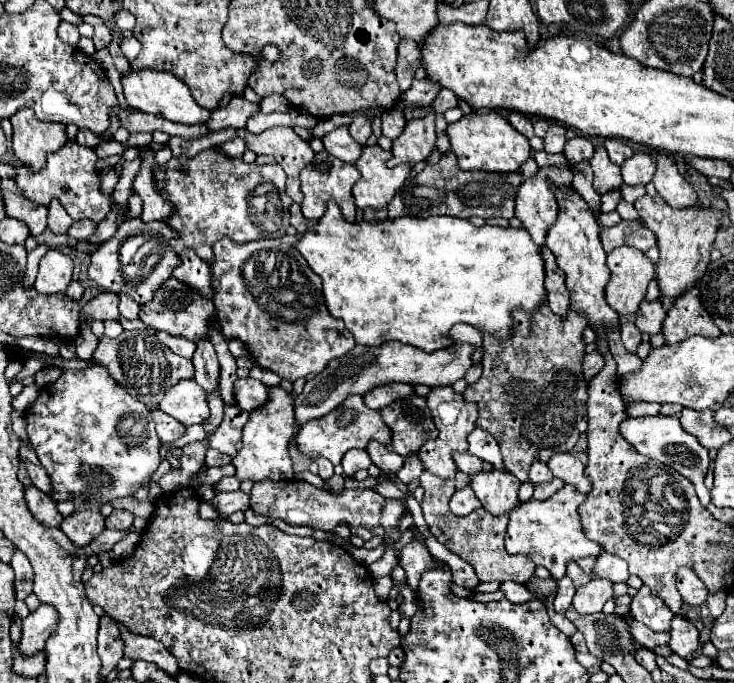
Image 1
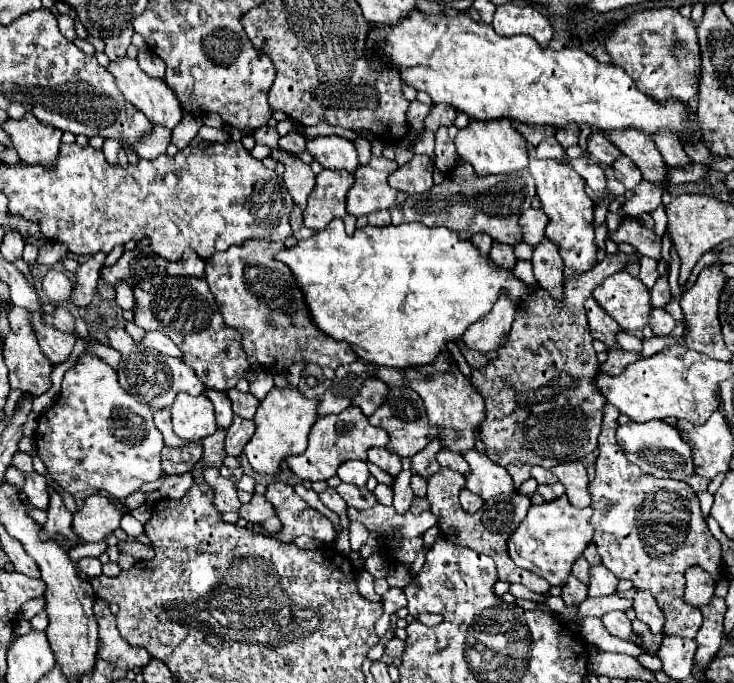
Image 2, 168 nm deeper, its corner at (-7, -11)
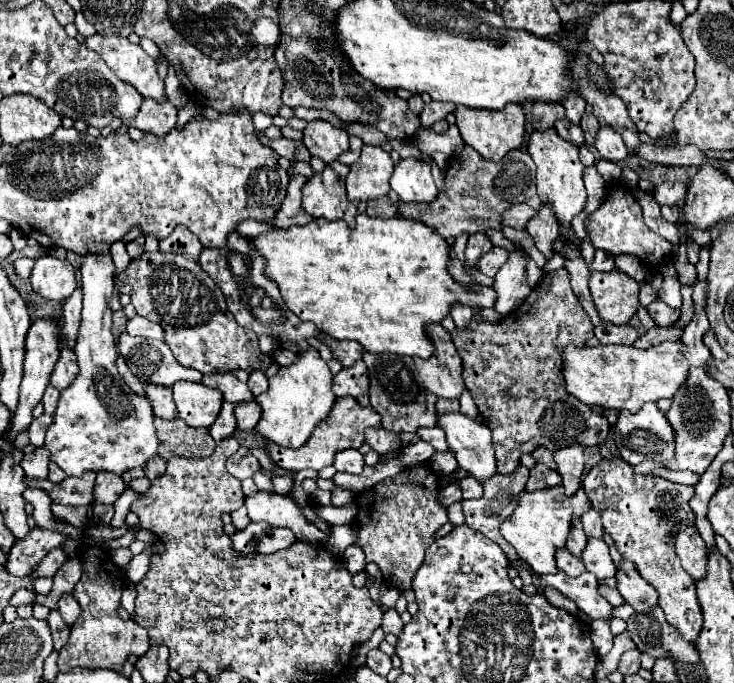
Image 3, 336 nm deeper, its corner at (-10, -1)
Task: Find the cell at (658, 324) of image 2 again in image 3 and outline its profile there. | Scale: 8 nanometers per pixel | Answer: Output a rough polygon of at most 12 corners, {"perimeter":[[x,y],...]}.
{"perimeter":[[663,301],[647,307],[651,319],[661,327],[677,323],[679,309]]}

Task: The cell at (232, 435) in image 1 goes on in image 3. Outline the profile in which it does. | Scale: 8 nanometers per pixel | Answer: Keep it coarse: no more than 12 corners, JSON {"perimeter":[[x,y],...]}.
{"perimeter":[[257,401],[237,403],[235,417],[239,429],[253,429],[261,419]]}

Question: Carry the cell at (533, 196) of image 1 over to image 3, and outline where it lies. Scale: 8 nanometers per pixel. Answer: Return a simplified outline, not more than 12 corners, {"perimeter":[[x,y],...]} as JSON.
{"perimeter":[[517,203],[501,213],[503,225],[525,229],[535,215],[527,203]]}

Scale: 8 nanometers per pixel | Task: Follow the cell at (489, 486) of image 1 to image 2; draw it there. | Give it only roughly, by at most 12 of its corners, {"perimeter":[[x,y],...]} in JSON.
{"perimeter":[[472,449],[466,489],[488,501],[516,493],[510,473]]}

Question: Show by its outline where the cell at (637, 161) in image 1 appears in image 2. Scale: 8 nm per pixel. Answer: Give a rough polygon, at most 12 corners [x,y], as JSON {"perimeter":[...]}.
{"perimeter":[[620,157],[614,165],[618,181],[634,191],[642,181],[642,171]]}

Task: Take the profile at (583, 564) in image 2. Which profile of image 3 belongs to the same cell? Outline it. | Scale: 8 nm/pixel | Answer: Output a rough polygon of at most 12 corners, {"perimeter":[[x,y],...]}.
{"perimeter":[[573,517],[567,537],[567,551],[579,557],[587,535],[581,519]]}

